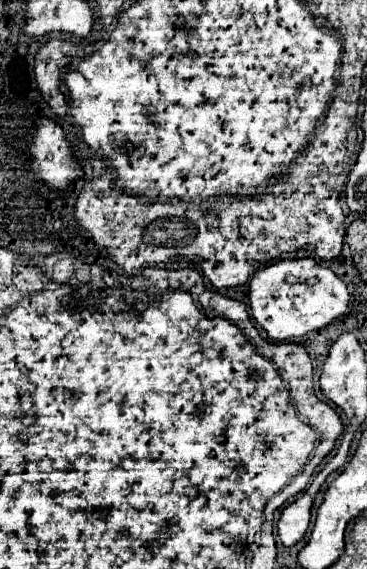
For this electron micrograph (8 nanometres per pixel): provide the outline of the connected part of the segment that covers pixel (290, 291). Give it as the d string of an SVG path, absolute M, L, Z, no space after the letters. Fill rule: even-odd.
M314 258L280 260L258 270L250 280L250 310L254 320L268 332L272 340L290 340L320 330L348 310L348 288L330 270L316 264Z

